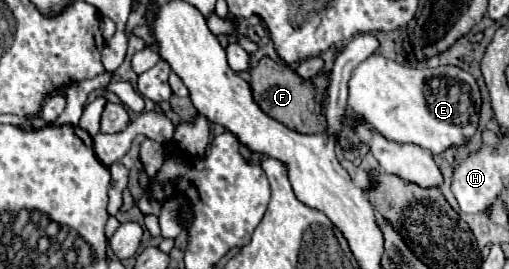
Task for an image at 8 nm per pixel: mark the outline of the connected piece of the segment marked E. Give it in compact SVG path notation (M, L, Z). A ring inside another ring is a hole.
M379 54L363 60L349 78L349 108L387 140L417 144L433 154L463 144L475 134L481 94L475 78L455 66L407 68Z

